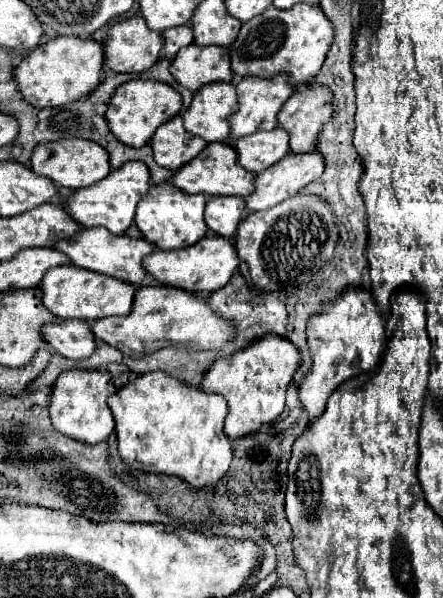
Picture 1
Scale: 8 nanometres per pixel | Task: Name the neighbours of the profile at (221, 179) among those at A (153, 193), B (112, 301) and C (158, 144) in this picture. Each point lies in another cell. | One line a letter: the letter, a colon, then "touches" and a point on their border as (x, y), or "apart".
A: touches (187, 192)
B: apart
C: touches (191, 159)

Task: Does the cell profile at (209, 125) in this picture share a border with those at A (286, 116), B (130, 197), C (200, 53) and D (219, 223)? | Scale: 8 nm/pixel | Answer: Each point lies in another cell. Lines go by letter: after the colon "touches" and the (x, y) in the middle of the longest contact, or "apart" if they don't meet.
A: apart
B: apart
C: touches (213, 82)
D: apart

